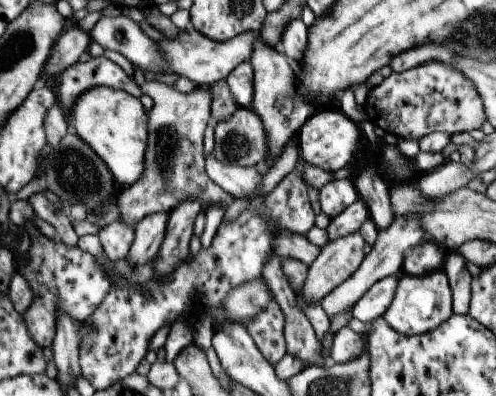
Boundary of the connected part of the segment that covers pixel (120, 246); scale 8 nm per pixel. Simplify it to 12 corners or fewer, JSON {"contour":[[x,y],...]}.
{"contour":[[116,220],[97,236],[105,258],[128,255],[134,230]]}

